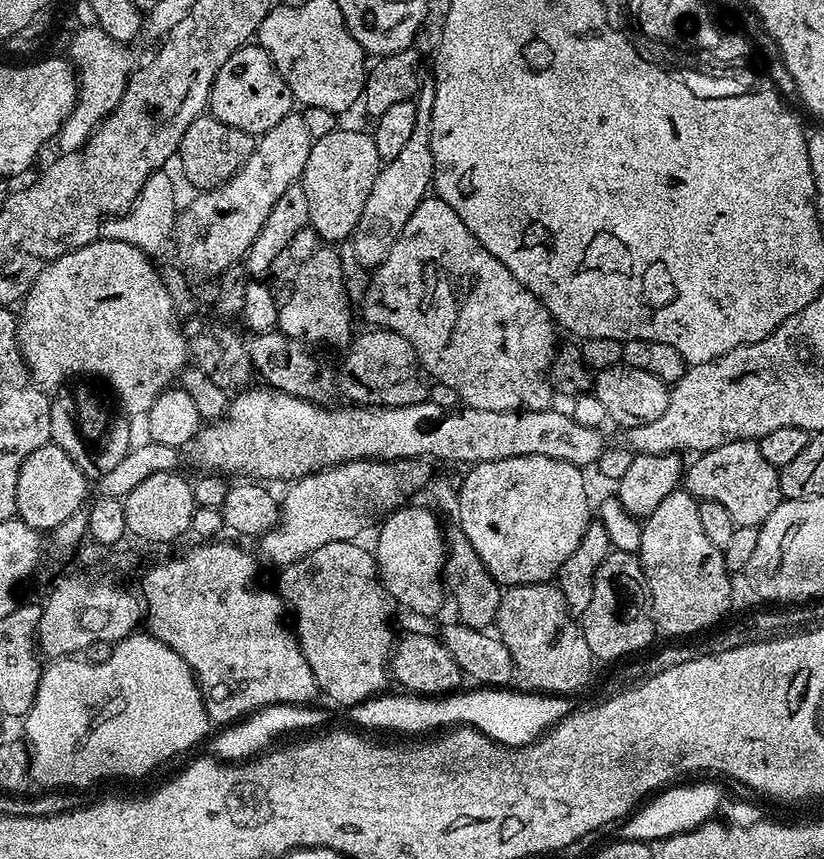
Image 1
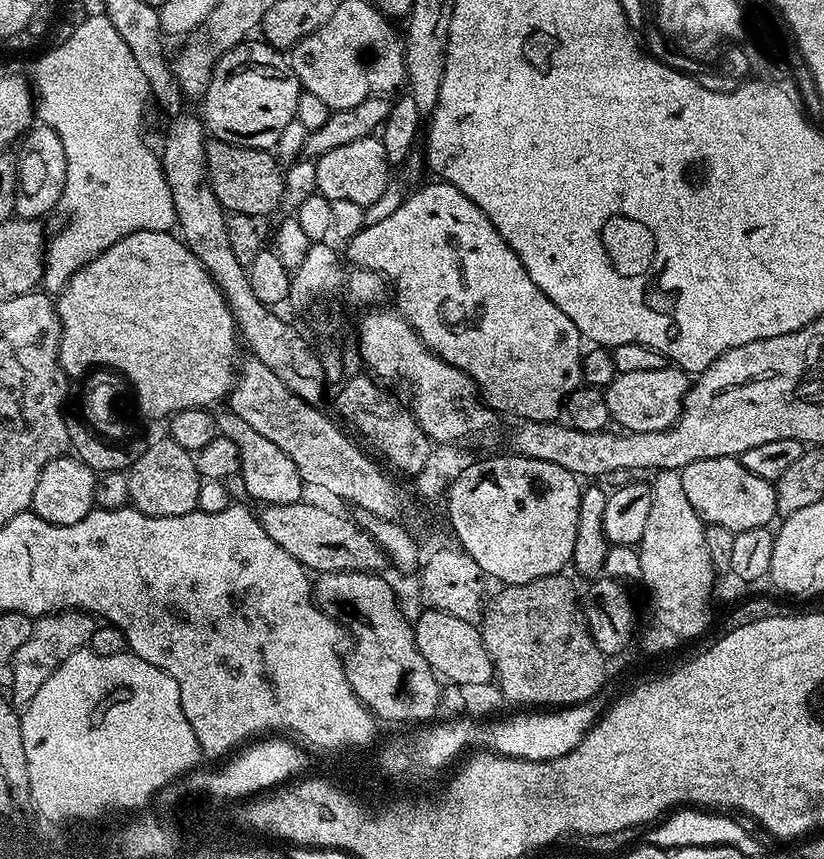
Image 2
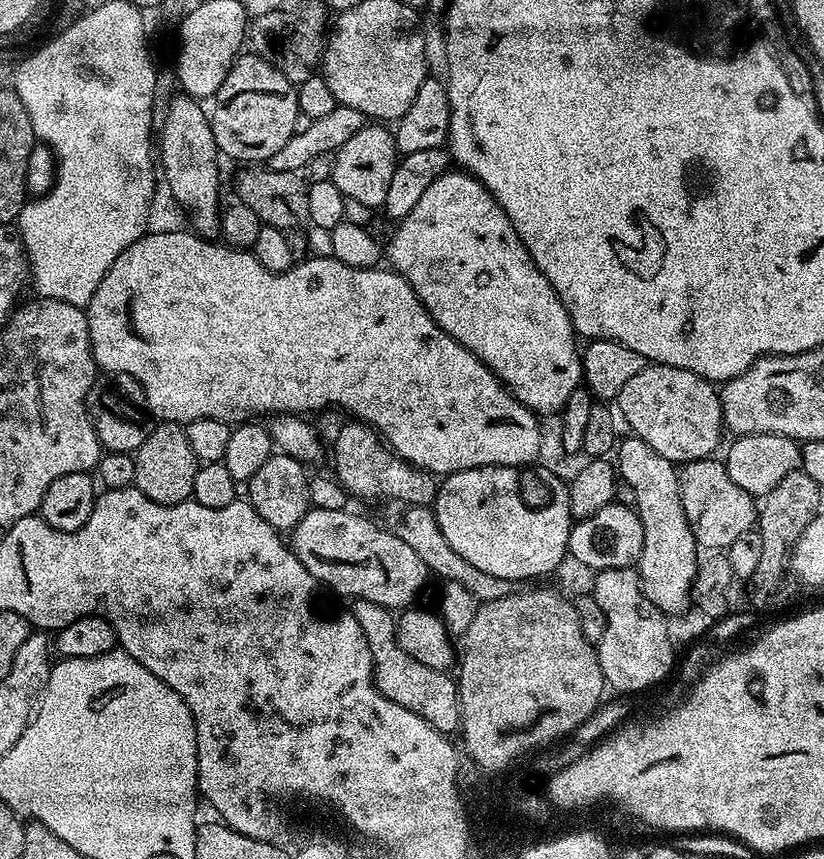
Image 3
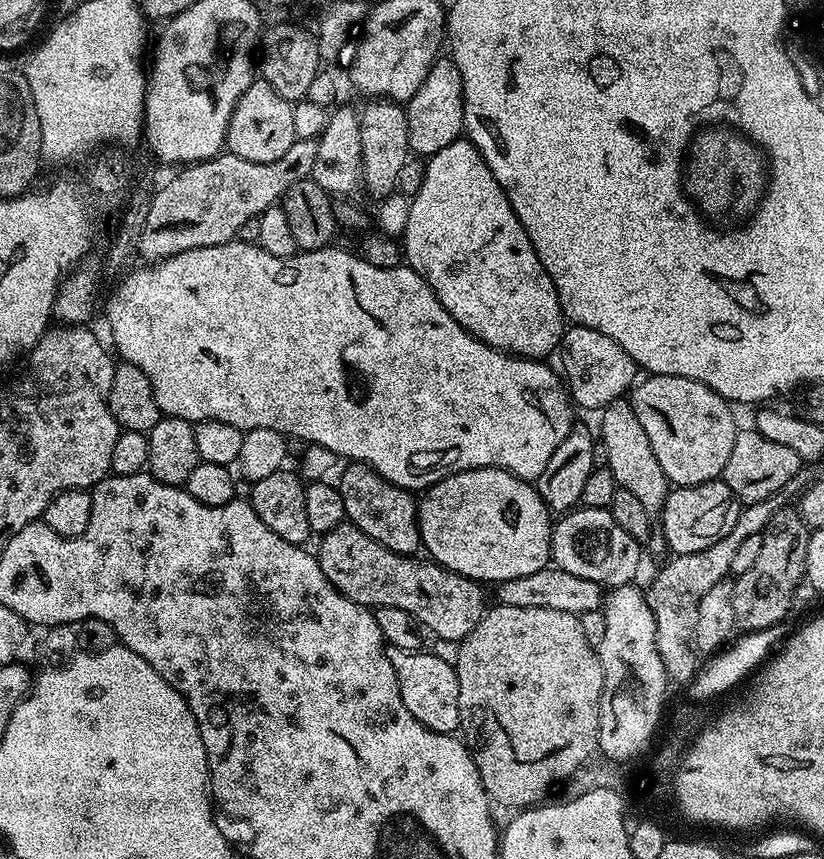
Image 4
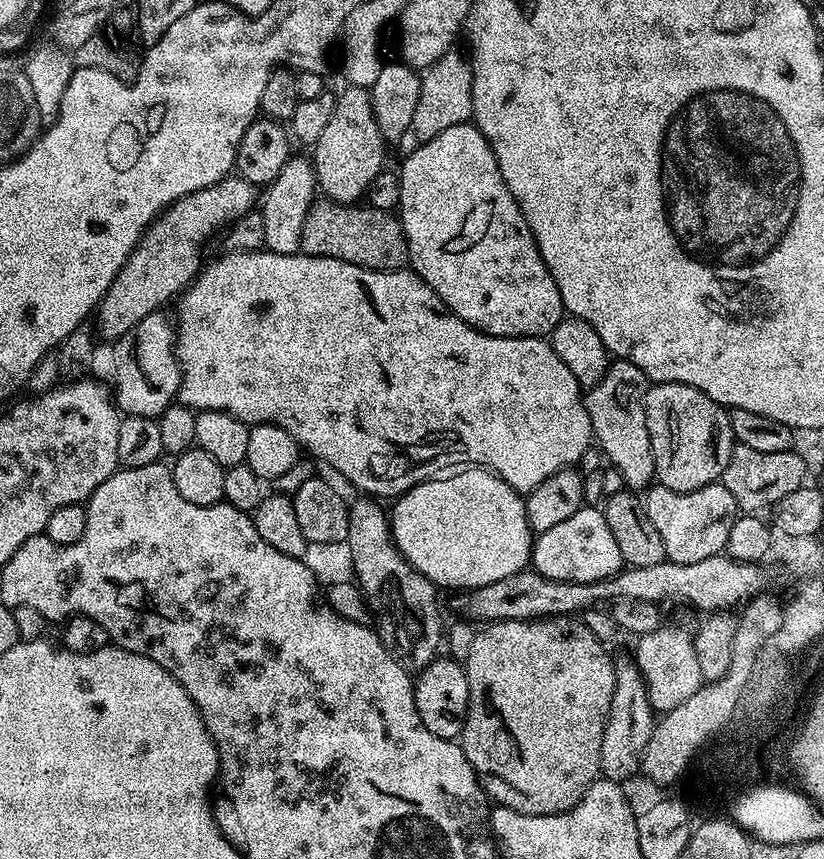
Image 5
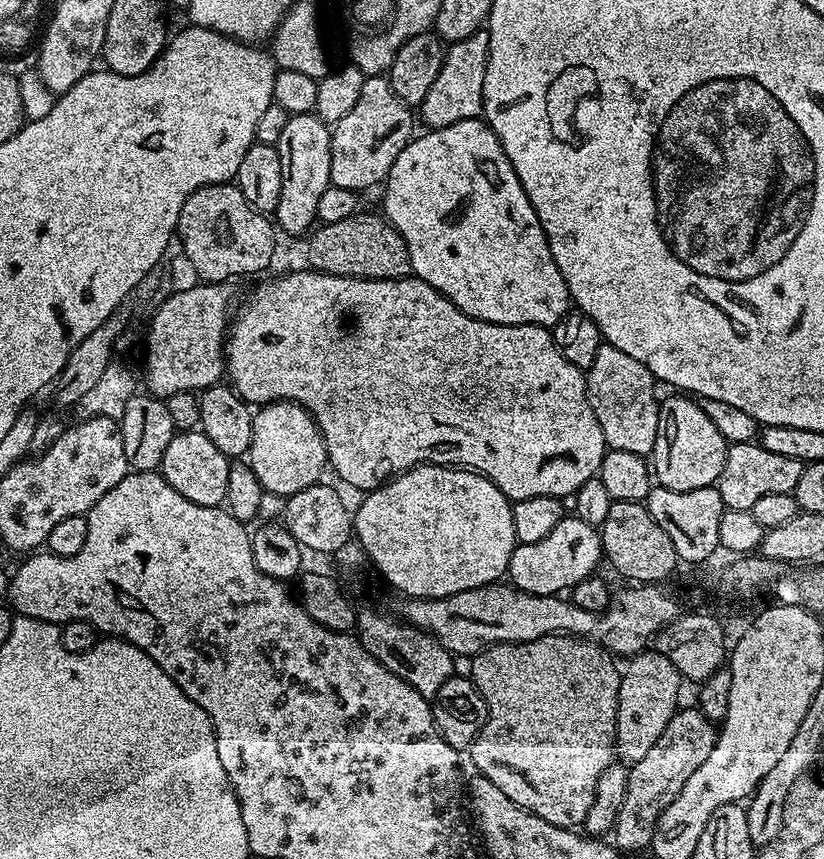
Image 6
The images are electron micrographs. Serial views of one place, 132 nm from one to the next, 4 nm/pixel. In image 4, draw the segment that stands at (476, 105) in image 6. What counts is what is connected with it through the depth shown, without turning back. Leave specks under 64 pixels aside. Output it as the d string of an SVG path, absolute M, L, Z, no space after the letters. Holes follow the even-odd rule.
M438 58L426 74L422 86L406 101L408 113L408 150L420 158L438 154L438 150L446 150L450 142L461 139L464 132L464 95L462 94L462 74L458 74L458 66L450 58Z

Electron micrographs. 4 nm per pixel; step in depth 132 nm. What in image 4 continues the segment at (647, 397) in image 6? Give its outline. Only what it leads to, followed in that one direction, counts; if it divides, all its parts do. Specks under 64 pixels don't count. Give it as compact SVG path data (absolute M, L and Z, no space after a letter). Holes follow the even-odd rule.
M617 402L603 409L601 416L604 417L600 420L598 436L606 446L609 458L607 468L614 474L616 487L630 490L630 494L646 506L648 513L659 513L668 497L670 485L658 458L654 458L654 450L650 450L650 438L646 438L646 430L642 430L638 414L634 414L631 403Z

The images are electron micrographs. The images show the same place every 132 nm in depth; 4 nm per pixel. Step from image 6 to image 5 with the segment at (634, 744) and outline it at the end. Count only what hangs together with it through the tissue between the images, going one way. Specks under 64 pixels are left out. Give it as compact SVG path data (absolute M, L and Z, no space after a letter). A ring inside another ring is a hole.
M664 624L658 630L637 639L634 663L647 686L648 701L657 713L663 714L680 706L704 685L691 637L689 629L687 631L682 626Z

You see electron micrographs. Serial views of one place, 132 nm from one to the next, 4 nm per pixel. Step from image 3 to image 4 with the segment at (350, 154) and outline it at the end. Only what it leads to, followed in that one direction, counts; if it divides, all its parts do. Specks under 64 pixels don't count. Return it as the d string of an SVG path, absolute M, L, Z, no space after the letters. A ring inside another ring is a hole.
M373 99L359 113L362 130L362 177L363 191L372 196L385 198L397 191L398 174L410 159L408 150L408 113L397 101Z

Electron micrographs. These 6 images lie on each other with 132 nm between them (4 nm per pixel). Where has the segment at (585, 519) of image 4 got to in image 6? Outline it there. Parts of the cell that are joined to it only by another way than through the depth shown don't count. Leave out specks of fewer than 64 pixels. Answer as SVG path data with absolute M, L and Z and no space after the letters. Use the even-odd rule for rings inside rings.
M565 518L542 538L542 542L517 544L508 563L507 579L512 587L531 596L567 593L578 582L593 575L602 564L600 533L595 527L575 518Z

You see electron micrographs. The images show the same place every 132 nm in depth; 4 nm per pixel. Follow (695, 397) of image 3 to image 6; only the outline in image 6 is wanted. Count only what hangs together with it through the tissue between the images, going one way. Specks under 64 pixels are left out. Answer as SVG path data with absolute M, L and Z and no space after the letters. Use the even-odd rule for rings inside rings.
M668 395L672 396L660 400L658 438L650 457L655 483L666 490L711 488L722 474L729 443L718 434L718 426L706 418L703 407L691 395Z

